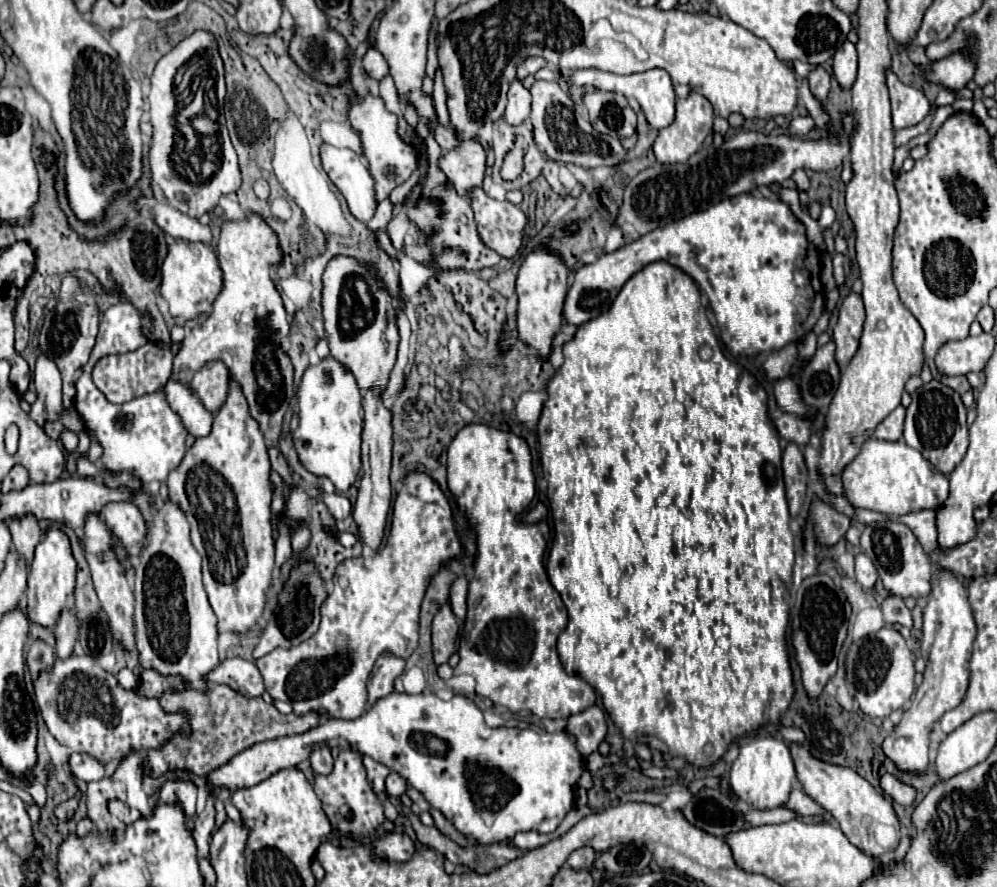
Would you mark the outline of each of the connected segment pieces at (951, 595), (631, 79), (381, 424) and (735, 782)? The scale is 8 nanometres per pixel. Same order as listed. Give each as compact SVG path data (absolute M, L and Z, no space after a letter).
M950 570L938 572L938 584L932 586L930 600L924 608L924 628L922 628L922 658L926 660L924 680L918 686L910 708L904 718L896 724L896 730L884 740L886 756L906 772L926 772L928 766L928 734L936 720L942 718L946 710L956 708L968 688L968 662L972 654L972 644L976 638L974 614L968 604L968 594L958 578Z
M590 68L590 78L586 80L586 86L594 86L594 88L600 88L600 90L622 92L624 96L634 96L640 102L640 106L646 114L646 120L658 130L666 128L666 126L670 126L670 122L674 122L676 92L674 92L674 86L672 86L672 80L670 80L668 72L662 70L662 68L654 68L654 70L638 72L638 74L628 74L628 76L616 76L616 74L610 74L610 72Z
M368 394L364 402L364 432L362 432L362 466L364 478L358 486L358 500L354 504L354 520L360 530L360 542L370 550L378 550L382 544L392 488L390 488L390 460L392 460L392 428L390 428L390 408L384 406L382 396Z
M750 736L740 744L740 754L730 770L730 788L738 800L758 810L778 808L788 802L792 780L796 778L788 744L778 736Z

